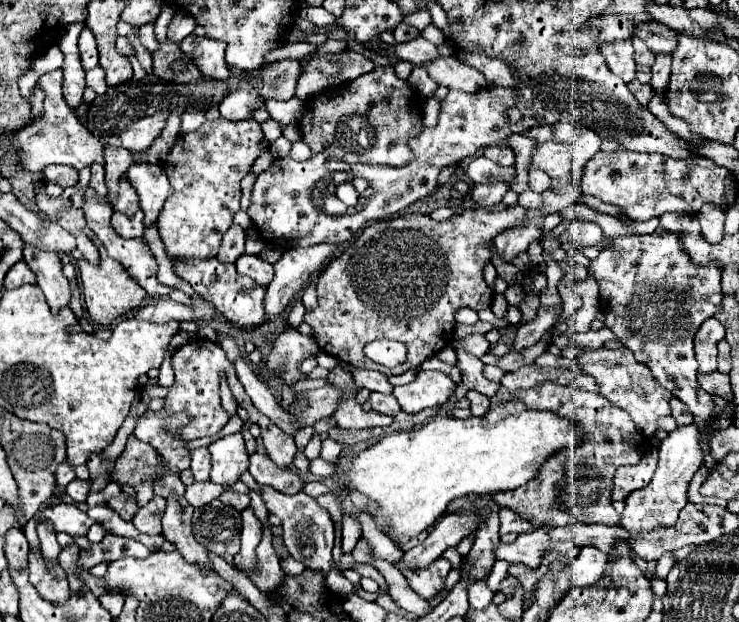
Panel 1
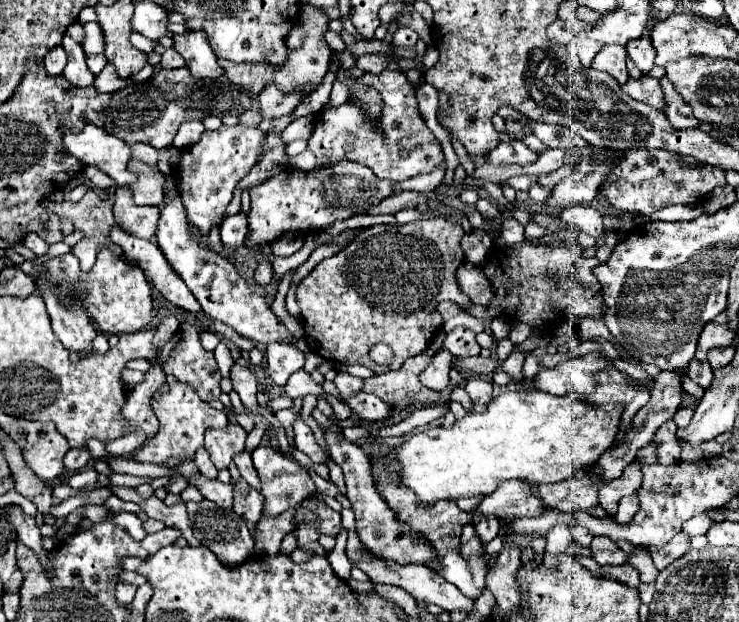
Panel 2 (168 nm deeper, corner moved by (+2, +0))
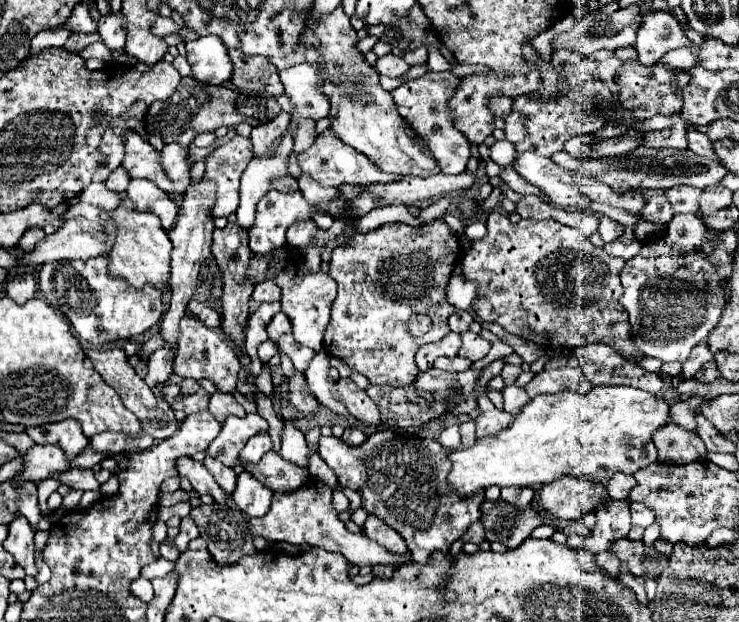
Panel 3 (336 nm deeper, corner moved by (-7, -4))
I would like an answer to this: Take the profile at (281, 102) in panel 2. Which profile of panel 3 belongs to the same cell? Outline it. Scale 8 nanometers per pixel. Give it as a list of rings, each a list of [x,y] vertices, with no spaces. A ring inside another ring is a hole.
[[[281,111],[273,121],[253,127],[251,131],[253,155],[265,155],[265,151],[269,151],[269,147],[273,147],[273,143],[277,143],[277,139],[281,139],[281,135],[285,135],[287,129],[289,129],[289,115],[285,111]]]

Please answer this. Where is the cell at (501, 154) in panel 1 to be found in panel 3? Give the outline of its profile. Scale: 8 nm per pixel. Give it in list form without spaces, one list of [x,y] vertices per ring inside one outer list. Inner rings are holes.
[[[527,151],[515,159],[513,167],[525,181],[543,189],[553,205],[561,209],[579,209],[579,211],[591,209],[589,207],[591,199],[579,191],[573,171],[559,167],[551,159]]]

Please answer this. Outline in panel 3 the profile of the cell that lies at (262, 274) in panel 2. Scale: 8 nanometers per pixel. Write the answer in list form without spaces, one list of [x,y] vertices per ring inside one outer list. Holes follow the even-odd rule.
[[[267,279],[267,281],[259,283],[259,285],[255,285],[255,291],[253,291],[251,297],[253,297],[253,301],[257,301],[257,303],[279,301],[279,299],[281,299],[281,291],[279,291],[279,287],[275,285],[275,281]]]

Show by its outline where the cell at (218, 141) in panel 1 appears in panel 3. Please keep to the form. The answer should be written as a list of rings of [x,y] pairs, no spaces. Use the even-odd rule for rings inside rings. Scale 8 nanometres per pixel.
[[[235,135],[227,145],[215,149],[207,157],[205,175],[217,183],[217,201],[213,217],[227,217],[239,205],[239,179],[253,159],[251,139]]]

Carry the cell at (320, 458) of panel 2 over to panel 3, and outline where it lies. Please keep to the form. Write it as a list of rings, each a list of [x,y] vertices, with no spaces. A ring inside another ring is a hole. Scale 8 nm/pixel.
[[[381,429],[369,435],[365,443],[361,443],[359,447],[349,447],[337,437],[321,437],[317,453],[335,471],[341,487],[353,489],[363,497],[361,507],[369,515],[377,515],[377,519],[385,521],[405,539],[413,555],[411,559],[417,563],[425,563],[435,551],[447,552],[451,543],[461,539],[461,535],[469,529],[469,525],[479,519],[479,507],[485,501],[485,493],[479,491],[469,499],[453,499],[453,491],[449,491],[449,483],[445,483],[449,475],[449,461],[445,459],[445,455],[449,455],[449,449],[439,445],[435,439],[421,439],[417,435],[397,433],[393,429]]]

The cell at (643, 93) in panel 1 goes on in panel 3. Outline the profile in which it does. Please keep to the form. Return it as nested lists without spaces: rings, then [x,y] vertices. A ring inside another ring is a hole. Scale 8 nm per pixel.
[[[637,59],[625,61],[621,65],[621,71],[617,71],[619,103],[629,109],[637,119],[649,119],[653,115],[671,115],[675,111],[681,111],[681,95],[677,95],[677,87],[681,87],[685,81],[677,77],[677,71],[679,69],[667,69],[663,63],[647,67]]]

